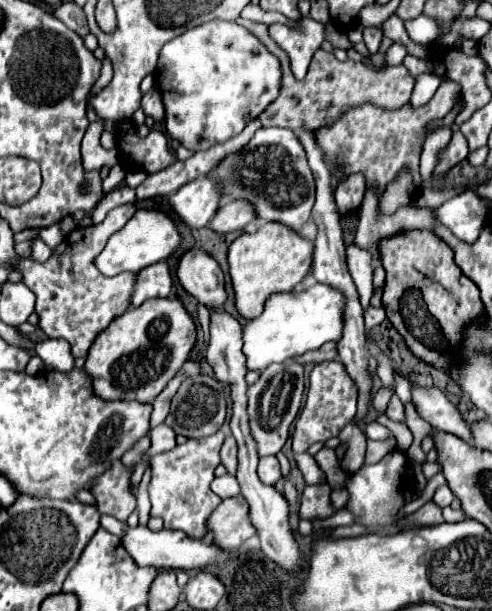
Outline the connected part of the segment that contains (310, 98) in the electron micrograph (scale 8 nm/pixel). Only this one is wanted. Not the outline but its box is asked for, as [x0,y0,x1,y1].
[237,18,415,132]

